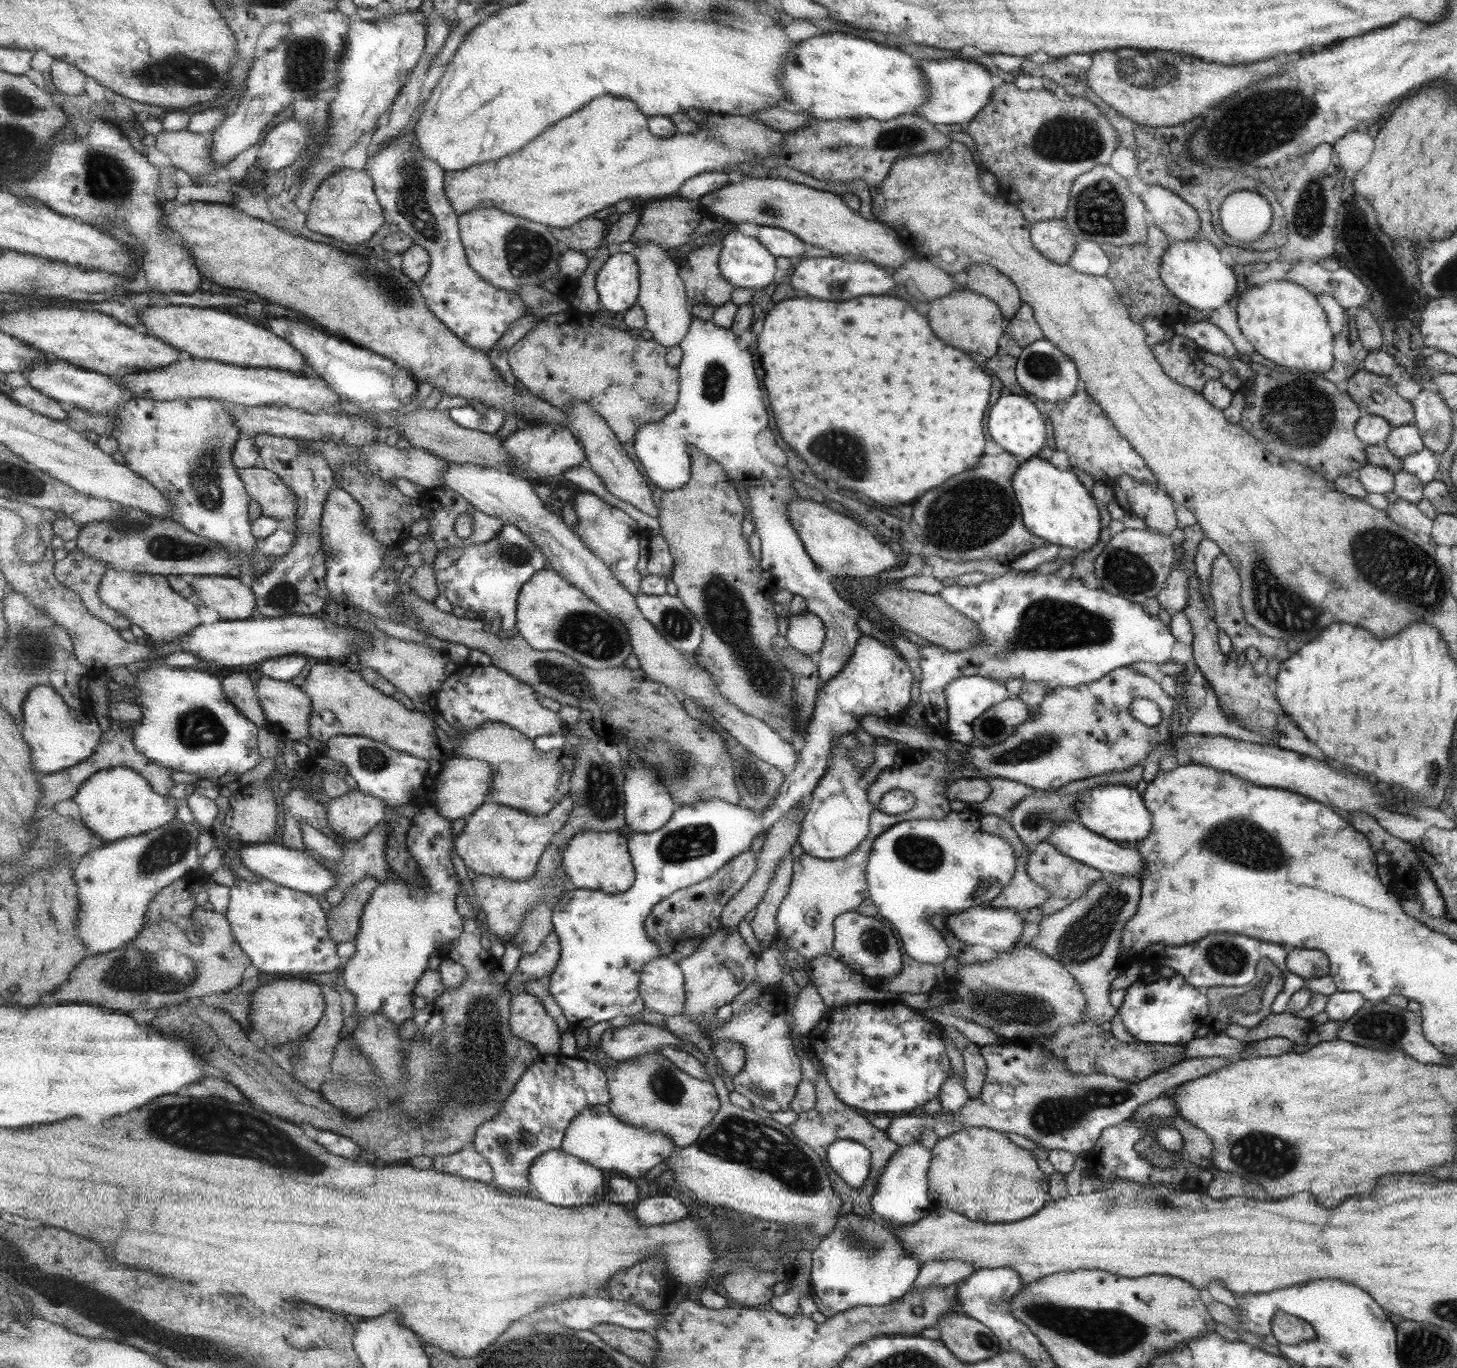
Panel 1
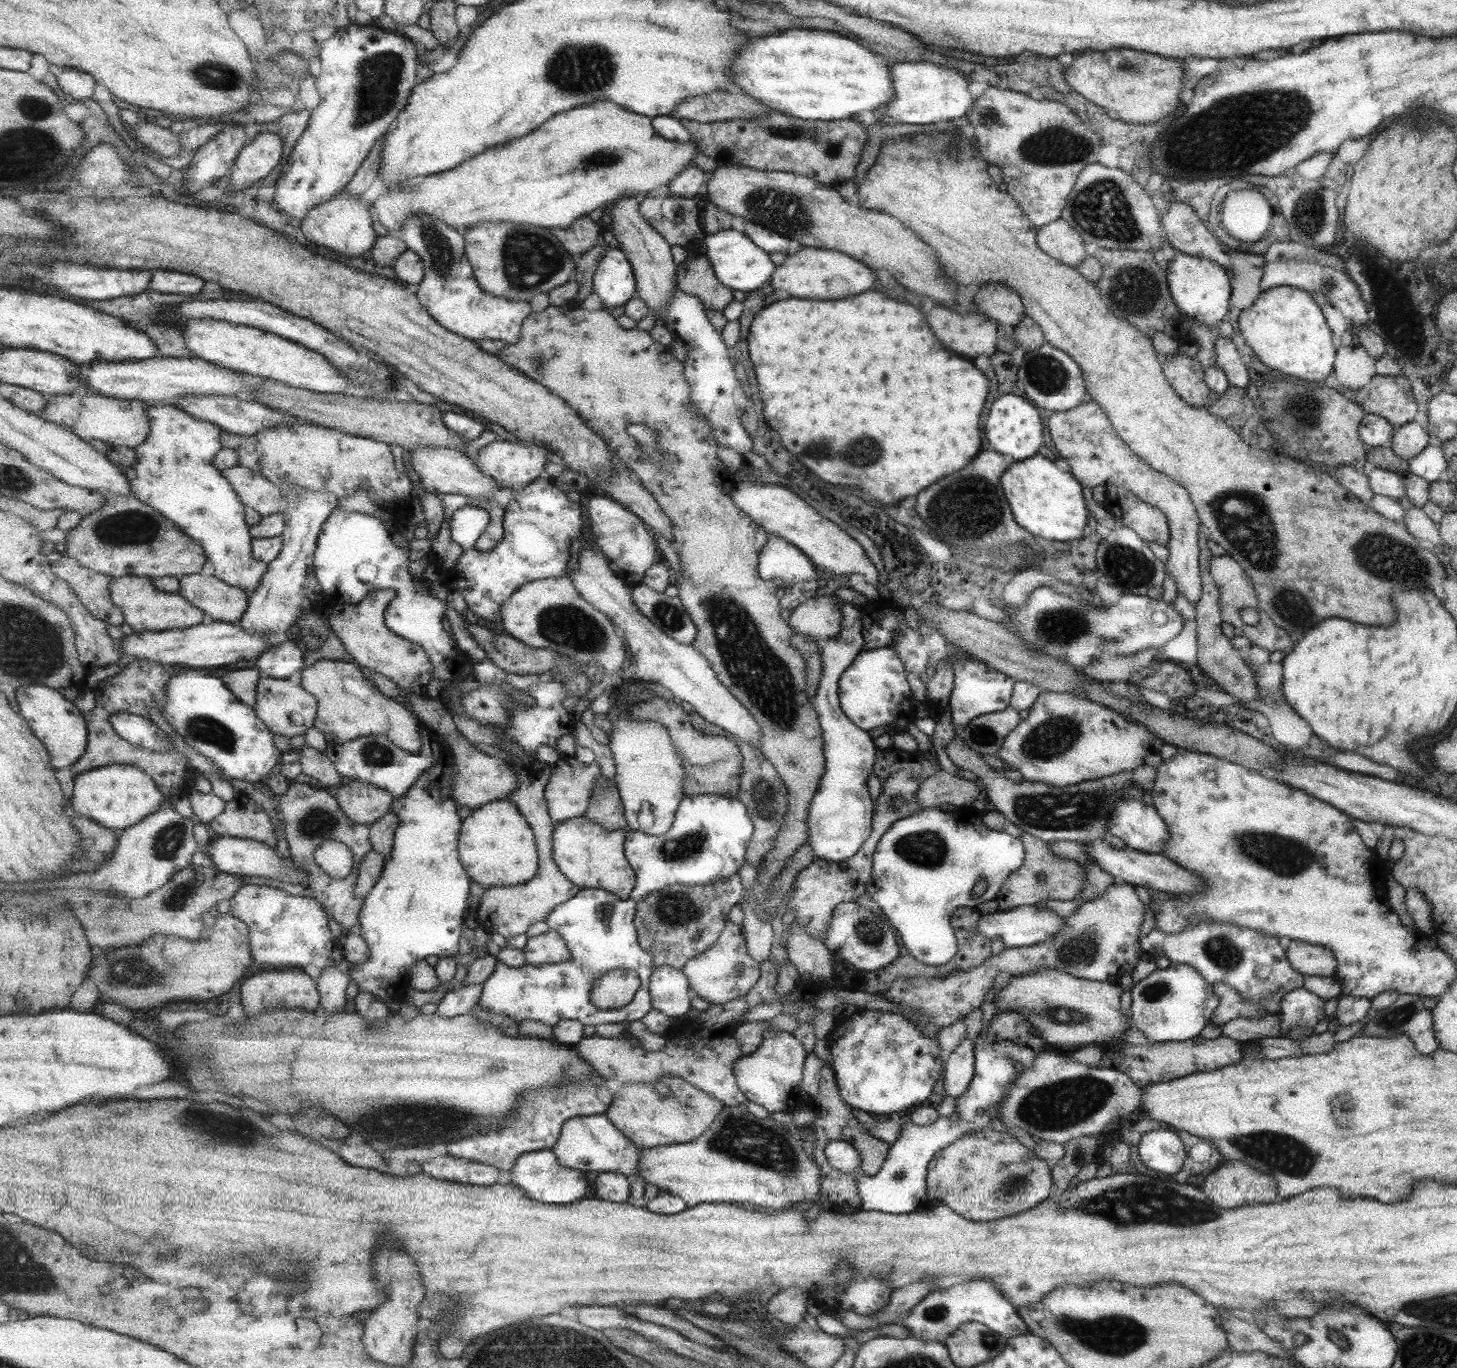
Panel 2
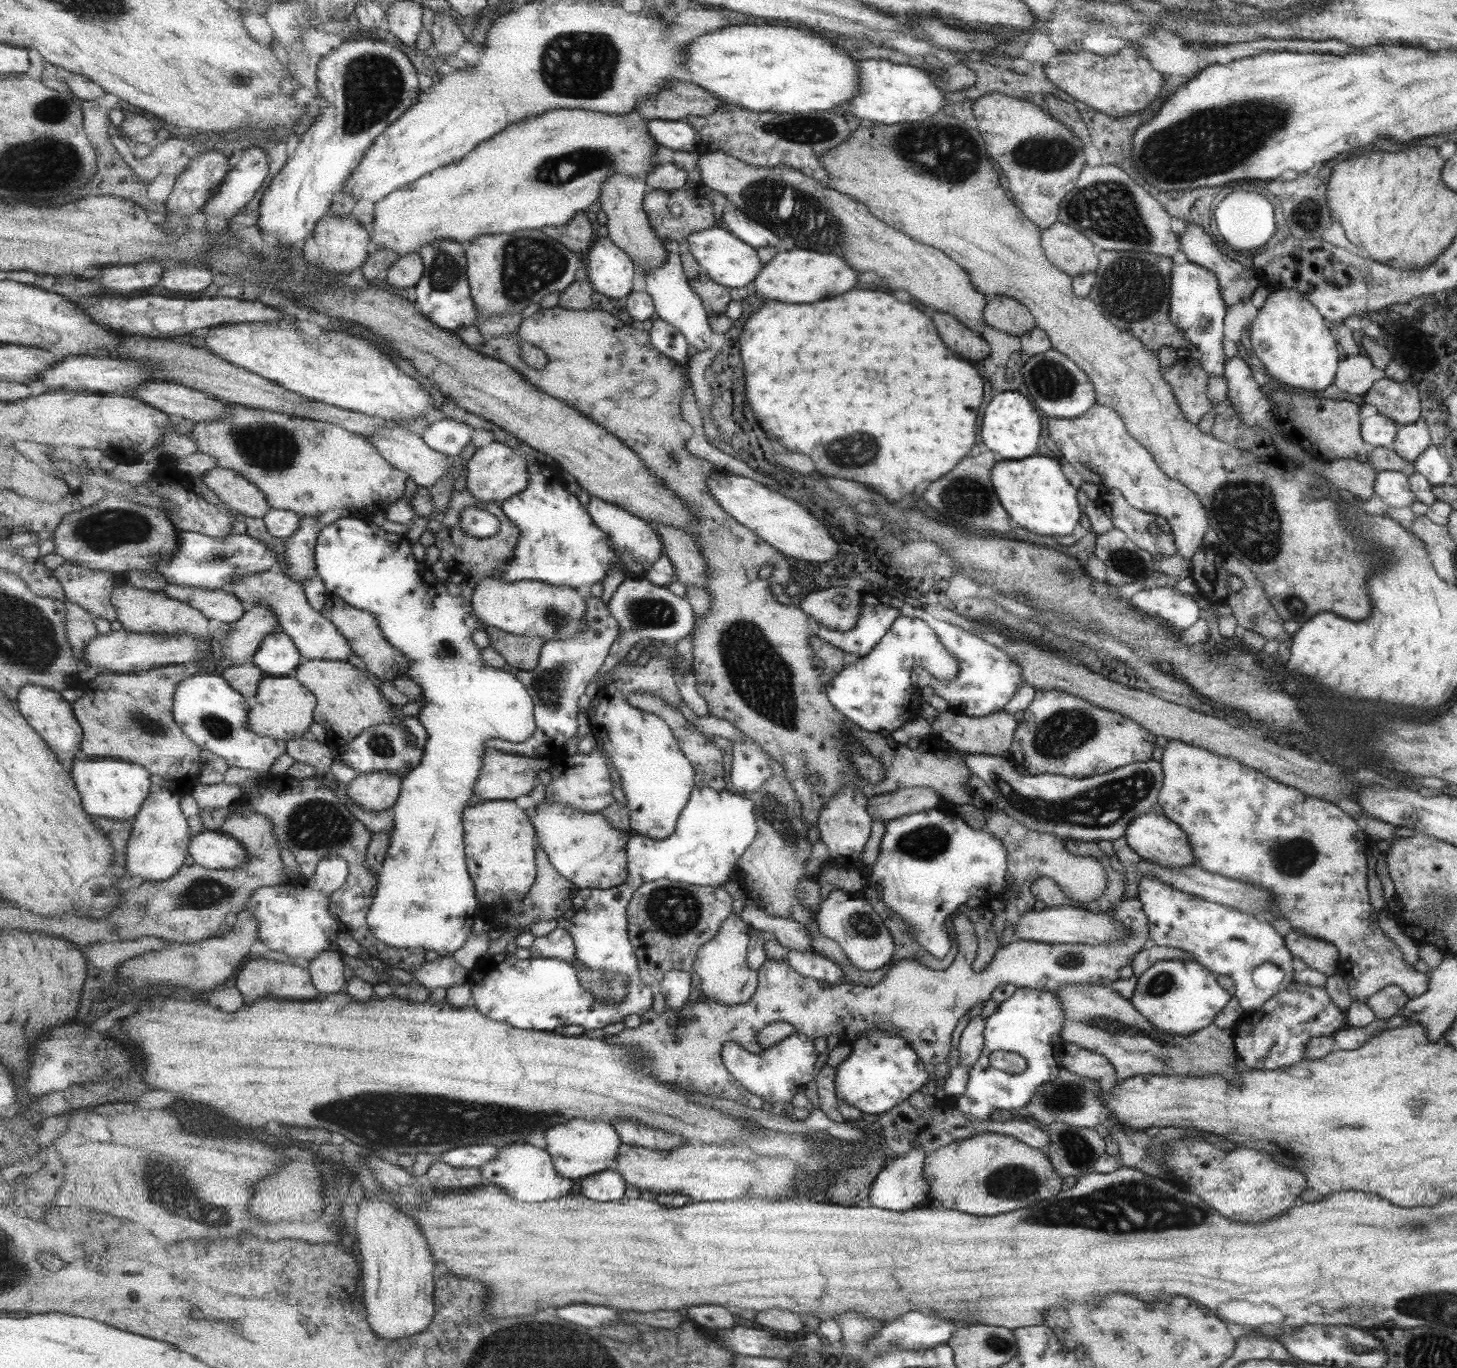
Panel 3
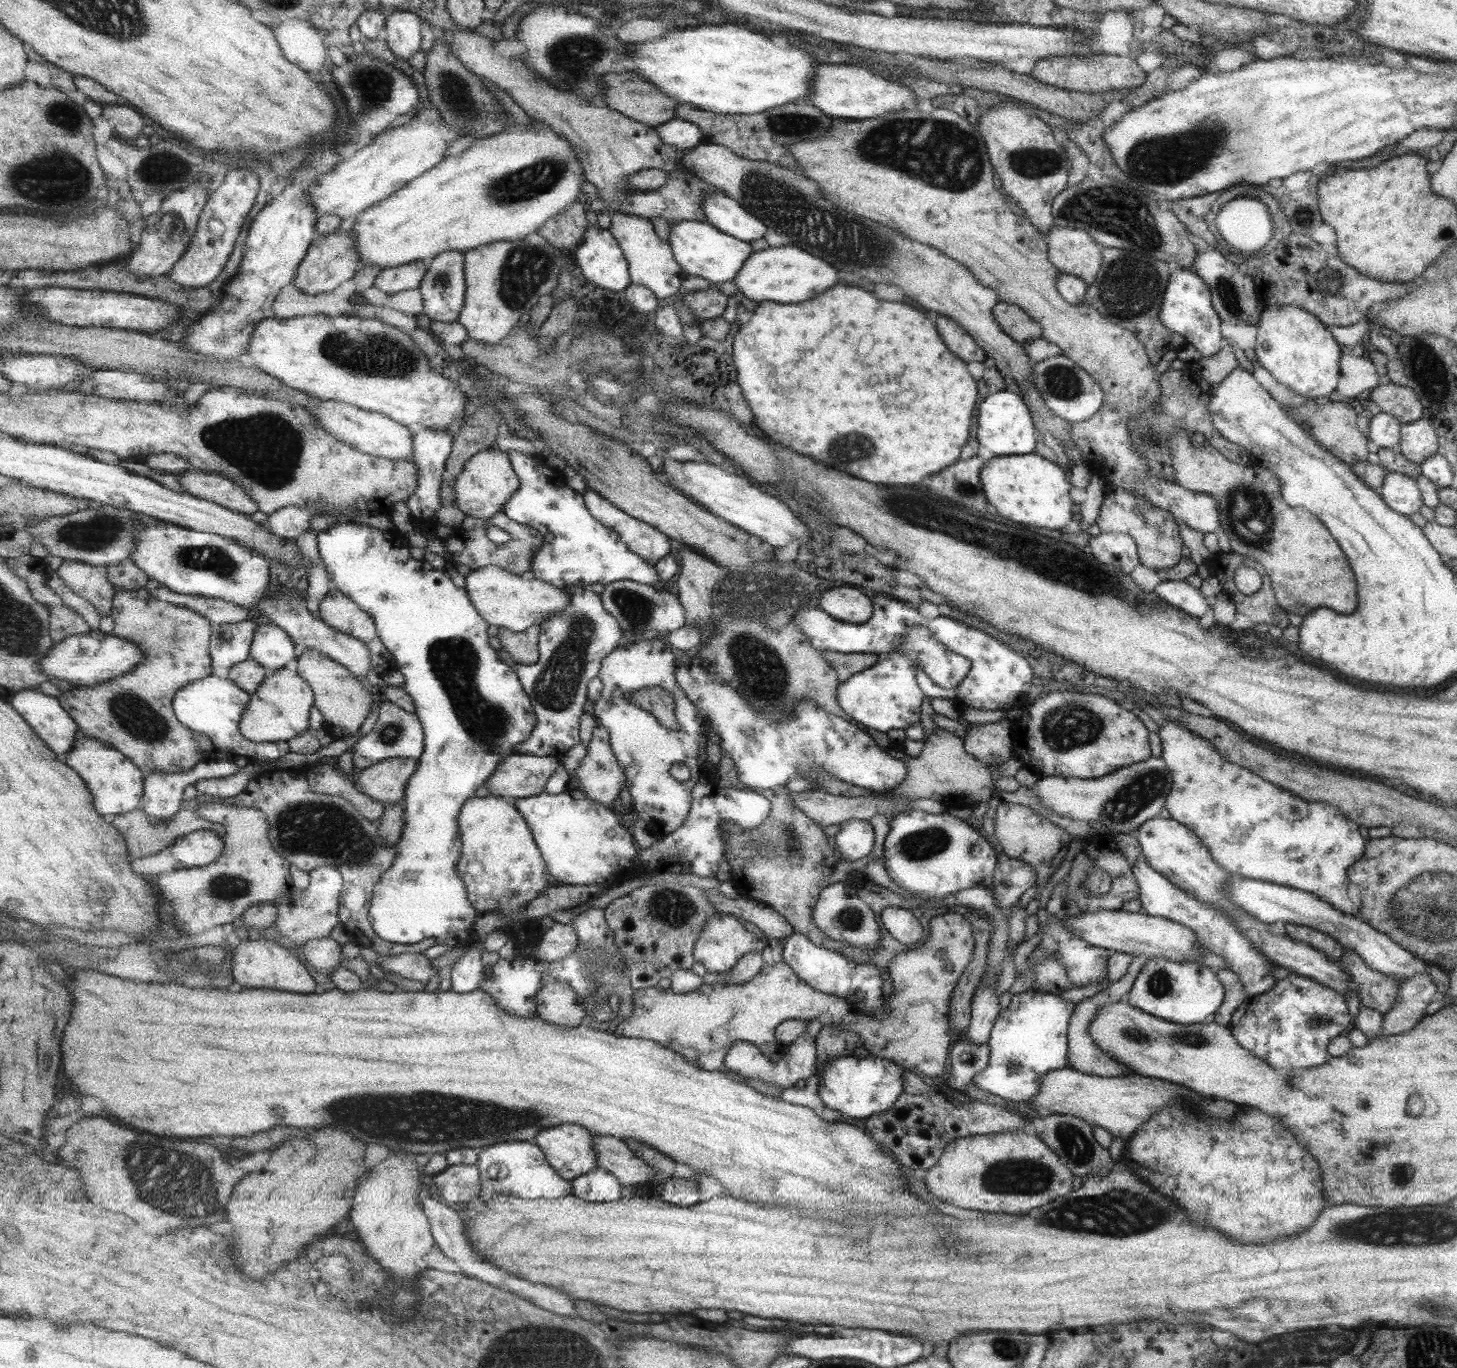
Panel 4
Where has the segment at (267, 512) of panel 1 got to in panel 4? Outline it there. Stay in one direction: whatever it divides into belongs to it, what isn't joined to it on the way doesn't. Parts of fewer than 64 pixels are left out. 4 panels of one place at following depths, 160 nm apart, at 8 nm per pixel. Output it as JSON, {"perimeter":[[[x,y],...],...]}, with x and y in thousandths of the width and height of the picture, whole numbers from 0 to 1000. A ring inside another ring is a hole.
{"perimeter":[[[130,342],[121,349],[126,358],[131,362],[150,368],[169,376],[178,374],[177,368],[164,353],[160,352],[154,347]]]}

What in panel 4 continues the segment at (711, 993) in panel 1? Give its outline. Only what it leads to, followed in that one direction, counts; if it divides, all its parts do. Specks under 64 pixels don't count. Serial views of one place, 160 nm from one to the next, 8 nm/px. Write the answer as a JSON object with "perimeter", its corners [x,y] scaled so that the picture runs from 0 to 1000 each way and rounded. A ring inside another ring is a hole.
{"perimeter":[[[492,666],[492,668],[489,668],[482,676],[478,691],[476,692],[476,700],[478,703],[483,706],[485,711],[499,711],[510,698],[515,696],[522,697],[524,692],[524,687],[520,686],[517,682],[514,683],[503,670]]]}

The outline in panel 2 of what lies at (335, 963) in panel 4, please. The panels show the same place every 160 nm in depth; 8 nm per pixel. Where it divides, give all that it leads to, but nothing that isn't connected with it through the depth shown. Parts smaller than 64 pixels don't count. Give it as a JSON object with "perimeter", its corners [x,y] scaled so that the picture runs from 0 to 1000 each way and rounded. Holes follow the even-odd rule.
{"perimeter":[[[226,706],[220,710],[217,719],[221,728],[220,739],[224,741],[231,741],[237,738],[238,734],[238,722],[242,715],[237,708],[233,706]]]}

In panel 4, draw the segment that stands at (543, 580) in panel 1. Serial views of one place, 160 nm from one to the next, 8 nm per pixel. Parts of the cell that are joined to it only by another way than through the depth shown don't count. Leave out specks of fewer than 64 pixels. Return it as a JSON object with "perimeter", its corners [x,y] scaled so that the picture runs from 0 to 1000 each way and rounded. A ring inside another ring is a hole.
{"perimeter":[[[336,413],[323,418],[320,422],[319,429],[332,452],[338,458],[353,462],[359,462],[367,457],[372,458],[374,454],[386,448],[386,446],[391,442],[391,433],[389,430],[380,428],[365,420],[351,420],[341,413]]]}

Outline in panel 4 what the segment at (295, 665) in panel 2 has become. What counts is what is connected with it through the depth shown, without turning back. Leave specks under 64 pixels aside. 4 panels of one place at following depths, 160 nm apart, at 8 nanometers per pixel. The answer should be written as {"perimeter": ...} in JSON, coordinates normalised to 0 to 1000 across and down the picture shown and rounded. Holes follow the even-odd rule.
{"perimeter":[[[186,455],[178,457],[175,461],[172,477],[172,481],[178,484],[185,491],[194,489],[202,481],[202,467],[192,458]]]}

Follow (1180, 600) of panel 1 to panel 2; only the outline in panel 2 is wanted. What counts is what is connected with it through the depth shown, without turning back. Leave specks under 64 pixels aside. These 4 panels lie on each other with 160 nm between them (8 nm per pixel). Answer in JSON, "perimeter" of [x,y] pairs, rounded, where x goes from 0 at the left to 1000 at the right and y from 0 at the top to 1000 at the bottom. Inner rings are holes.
{"perimeter":[[[747,290],[737,299],[722,301],[717,306],[717,312],[720,314],[726,334],[732,337],[734,346],[743,353],[745,359],[752,355],[765,355],[776,359],[783,367],[795,371],[800,376],[803,390],[802,398],[800,399],[802,404],[800,412],[800,418],[807,425],[807,431],[813,436],[819,446],[824,436],[824,420],[822,414],[822,388],[824,379],[819,372],[816,360],[782,336],[768,320],[756,298]]]}

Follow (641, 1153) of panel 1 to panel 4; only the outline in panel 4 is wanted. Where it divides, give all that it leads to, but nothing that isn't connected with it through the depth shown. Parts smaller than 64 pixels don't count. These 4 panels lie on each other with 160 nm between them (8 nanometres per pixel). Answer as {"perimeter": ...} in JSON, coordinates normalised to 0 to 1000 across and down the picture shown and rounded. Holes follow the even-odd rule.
{"perimeter":[[[388,822],[375,825],[367,832],[378,852],[391,863],[411,854],[408,830],[398,822]]]}

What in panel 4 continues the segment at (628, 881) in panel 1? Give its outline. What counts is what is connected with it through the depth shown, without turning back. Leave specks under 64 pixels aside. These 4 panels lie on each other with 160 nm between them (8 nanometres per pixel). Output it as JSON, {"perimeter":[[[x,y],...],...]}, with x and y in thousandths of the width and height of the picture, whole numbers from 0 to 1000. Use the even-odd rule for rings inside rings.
{"perimeter":[[[397,577],[396,582],[392,582],[388,578],[382,581],[374,579],[369,582],[355,584],[353,589],[365,605],[367,615],[376,632],[376,637],[387,647],[412,647],[414,651],[437,639],[439,619],[433,607],[429,603],[428,594],[422,595],[417,589],[402,583],[402,580]]]}

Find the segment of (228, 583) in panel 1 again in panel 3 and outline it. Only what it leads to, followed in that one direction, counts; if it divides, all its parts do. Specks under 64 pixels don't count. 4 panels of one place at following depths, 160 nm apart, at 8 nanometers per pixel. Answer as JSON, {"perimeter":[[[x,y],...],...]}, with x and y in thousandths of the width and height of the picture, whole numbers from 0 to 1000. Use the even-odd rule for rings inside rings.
{"perimeter":[[[115,427],[112,433],[117,437],[123,438],[139,447],[142,452],[152,455],[165,454],[169,450],[170,444],[156,430],[141,431],[135,428]]]}

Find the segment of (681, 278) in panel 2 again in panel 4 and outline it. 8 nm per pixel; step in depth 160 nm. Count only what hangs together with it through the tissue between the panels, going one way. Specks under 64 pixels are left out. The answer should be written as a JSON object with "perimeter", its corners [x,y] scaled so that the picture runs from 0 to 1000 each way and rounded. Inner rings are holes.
{"perimeter":[[[487,211],[480,213],[474,213],[468,218],[474,227],[477,227],[477,232],[480,236],[486,233],[492,232],[496,230],[496,225],[499,222],[499,216],[496,216],[493,211]]]}

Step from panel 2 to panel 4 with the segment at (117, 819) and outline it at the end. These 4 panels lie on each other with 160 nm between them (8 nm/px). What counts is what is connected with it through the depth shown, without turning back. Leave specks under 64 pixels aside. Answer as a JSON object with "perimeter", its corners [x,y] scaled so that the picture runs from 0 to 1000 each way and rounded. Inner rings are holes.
{"perimeter":[[[58,538],[54,540],[44,556],[56,567],[57,571],[65,580],[65,592],[68,595],[84,596],[97,590],[100,580],[100,567],[84,549],[69,542],[67,539]]]}

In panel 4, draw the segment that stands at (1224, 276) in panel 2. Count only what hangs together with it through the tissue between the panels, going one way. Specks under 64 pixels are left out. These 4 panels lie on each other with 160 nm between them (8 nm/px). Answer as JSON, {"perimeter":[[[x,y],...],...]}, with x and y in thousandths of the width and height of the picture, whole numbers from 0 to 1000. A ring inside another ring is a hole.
{"perimeter":[[[809,197],[802,200],[795,231],[798,239],[813,248],[824,261],[831,262],[838,255],[837,232],[831,222],[830,211],[819,197]]]}

